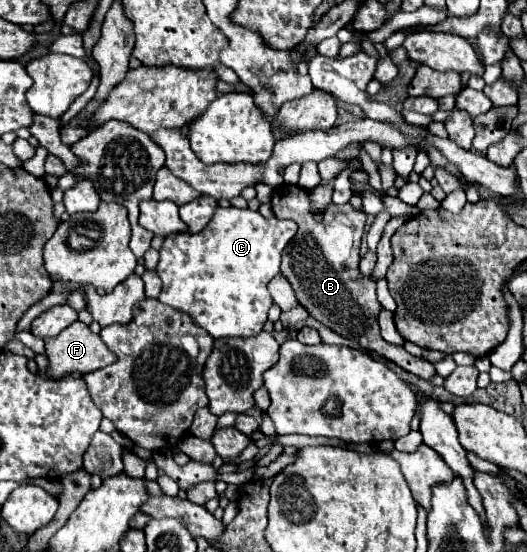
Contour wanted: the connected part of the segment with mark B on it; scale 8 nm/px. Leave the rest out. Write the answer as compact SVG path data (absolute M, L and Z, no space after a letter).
M298 185L274 187L270 205L278 219L292 219L298 223L296 237L286 245L282 253L280 273L292 283L300 305L304 305L314 319L318 319L338 335L358 341L364 349L372 349L378 355L394 361L402 369L426 381L432 381L432 377L436 377L436 369L430 361L410 355L404 347L394 347L394 343L386 343L380 335L380 303L376 299L376 283L372 277L362 277L358 271L360 239L364 233L366 213L362 209L354 209L350 203L330 203L322 211L320 219L314 219L310 195Z

